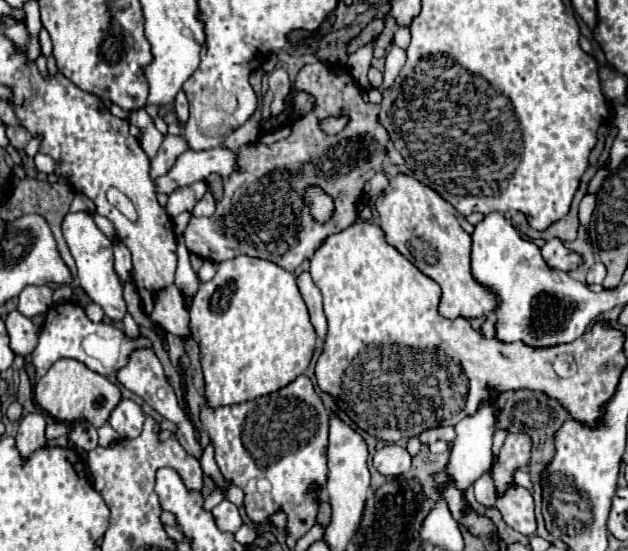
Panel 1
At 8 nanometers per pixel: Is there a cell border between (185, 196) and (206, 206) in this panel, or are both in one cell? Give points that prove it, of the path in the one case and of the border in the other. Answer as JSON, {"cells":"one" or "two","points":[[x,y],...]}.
{"cells":"two","points":[[191,212],[194,210],[196,203],[200,202],[200,199],[202,199],[204,193],[206,193],[206,191],[208,190]]}

